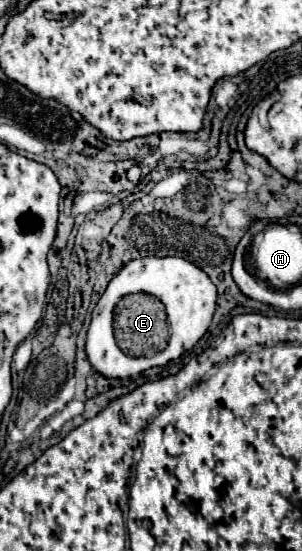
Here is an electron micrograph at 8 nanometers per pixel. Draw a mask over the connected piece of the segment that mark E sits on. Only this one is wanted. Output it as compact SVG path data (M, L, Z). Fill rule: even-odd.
M155 256L133 260L127 266L123 266L119 274L109 282L105 294L101 296L101 300L93 310L85 344L87 358L93 364L93 368L101 372L105 378L129 378L151 366L163 366L169 360L177 360L185 350L193 348L199 342L199 338L207 332L215 312L215 302L217 302L215 284L201 268L193 266L191 262L183 258L155 258ZM151 294L157 296L165 306L161 306L161 302L157 302L157 298L153 298ZM165 310L169 314L169 326ZM127 354L137 358L129 358Z

